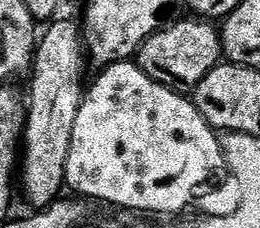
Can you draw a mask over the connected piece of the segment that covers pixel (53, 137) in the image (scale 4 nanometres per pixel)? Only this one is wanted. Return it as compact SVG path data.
M57 19L49 23L39 37L34 53L30 77L32 76L32 89L26 92L26 123L22 133L22 172L24 168L24 192L33 204L33 209L43 210L61 199L66 185L66 158L70 154L70 138L74 138L74 122L78 122L78 110L84 100L86 80L84 84L84 60L86 64L86 40L82 35L79 23L72 20Z

